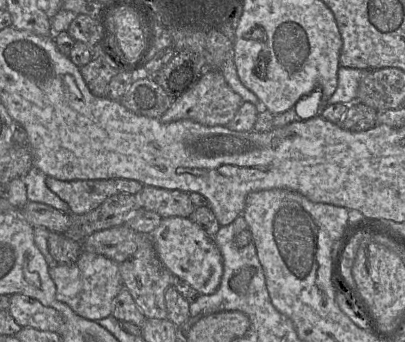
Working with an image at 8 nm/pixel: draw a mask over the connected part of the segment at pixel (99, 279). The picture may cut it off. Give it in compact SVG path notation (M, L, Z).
M82 250L73 265L52 264L49 274L56 286L57 300L67 304L79 316L96 322L112 315L115 299L123 288L119 264L86 250Z

